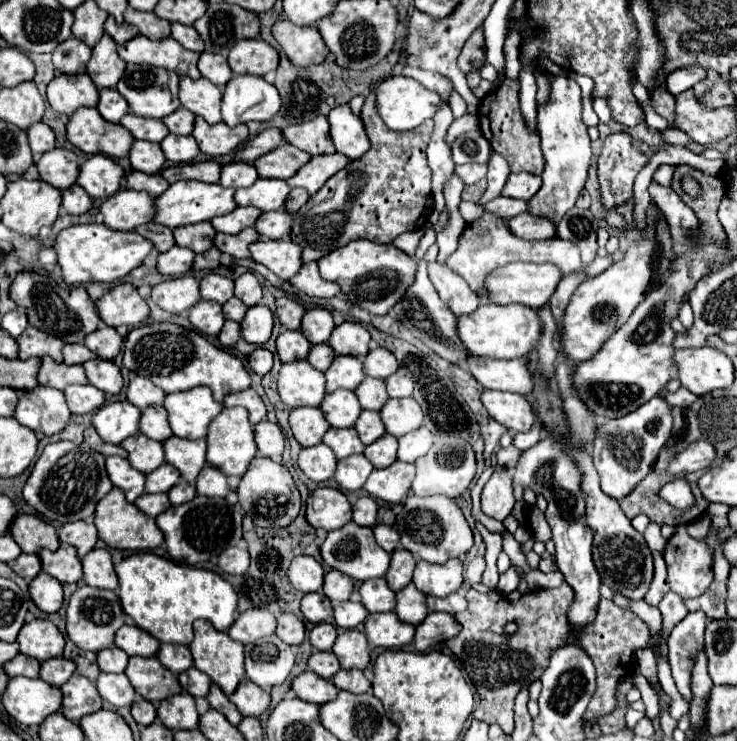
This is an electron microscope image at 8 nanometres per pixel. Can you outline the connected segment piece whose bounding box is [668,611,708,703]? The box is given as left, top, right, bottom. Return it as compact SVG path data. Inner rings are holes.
M700 611L688 613L672 631L668 639L670 649L670 667L680 695L692 703L692 669L694 659L704 651L704 629L708 617Z

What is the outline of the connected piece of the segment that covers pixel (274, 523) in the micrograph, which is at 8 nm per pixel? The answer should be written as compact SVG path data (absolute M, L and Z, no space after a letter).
M254 457L248 471L244 473L238 485L238 501L246 515L252 517L254 525L260 527L284 527L288 525L300 511L300 493L294 485L290 471L268 457Z

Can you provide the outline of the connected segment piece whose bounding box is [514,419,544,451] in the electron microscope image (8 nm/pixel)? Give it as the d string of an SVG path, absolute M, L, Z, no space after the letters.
M536 419L536 423L532 425L532 429L530 429L530 431L514 435L514 447L516 447L516 449L520 449L520 451L530 449L532 445L536 445L536 441L540 441L542 433L544 433L544 425L542 425L542 421L540 421L540 419Z

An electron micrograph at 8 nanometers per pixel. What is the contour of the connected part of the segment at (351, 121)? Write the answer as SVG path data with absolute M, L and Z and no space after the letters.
M336 105L328 113L328 121L336 151L348 155L350 159L358 159L370 149L362 117L352 113L350 105Z

